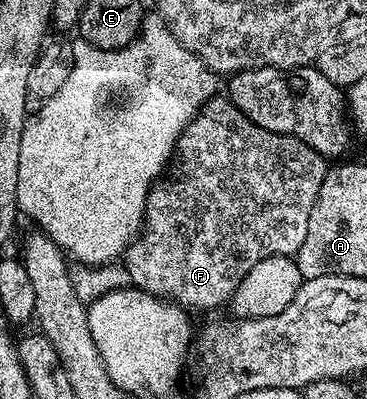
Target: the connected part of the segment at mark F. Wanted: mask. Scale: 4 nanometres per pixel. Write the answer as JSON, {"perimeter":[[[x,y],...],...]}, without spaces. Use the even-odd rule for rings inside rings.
{"perimeter":[[[226,95],[210,97],[199,109],[199,114],[187,124],[185,131],[179,136],[177,163],[178,161],[180,177],[175,177],[172,181],[160,180],[152,185],[149,191],[142,230],[139,236],[127,246],[125,272],[134,288],[141,289],[144,293],[151,293],[154,297],[170,299],[176,305],[182,305],[188,310],[226,306],[237,291],[241,279],[245,279],[245,275],[249,275],[249,271],[253,271],[253,267],[257,267],[261,259],[291,257],[301,247],[301,243],[305,243],[305,235],[309,231],[309,211],[313,211],[317,191],[321,191],[321,183],[325,179],[329,165],[320,153],[313,151],[313,147],[301,143],[295,137],[274,133],[265,127],[257,127],[257,123],[248,119],[247,114],[242,113]]]}

